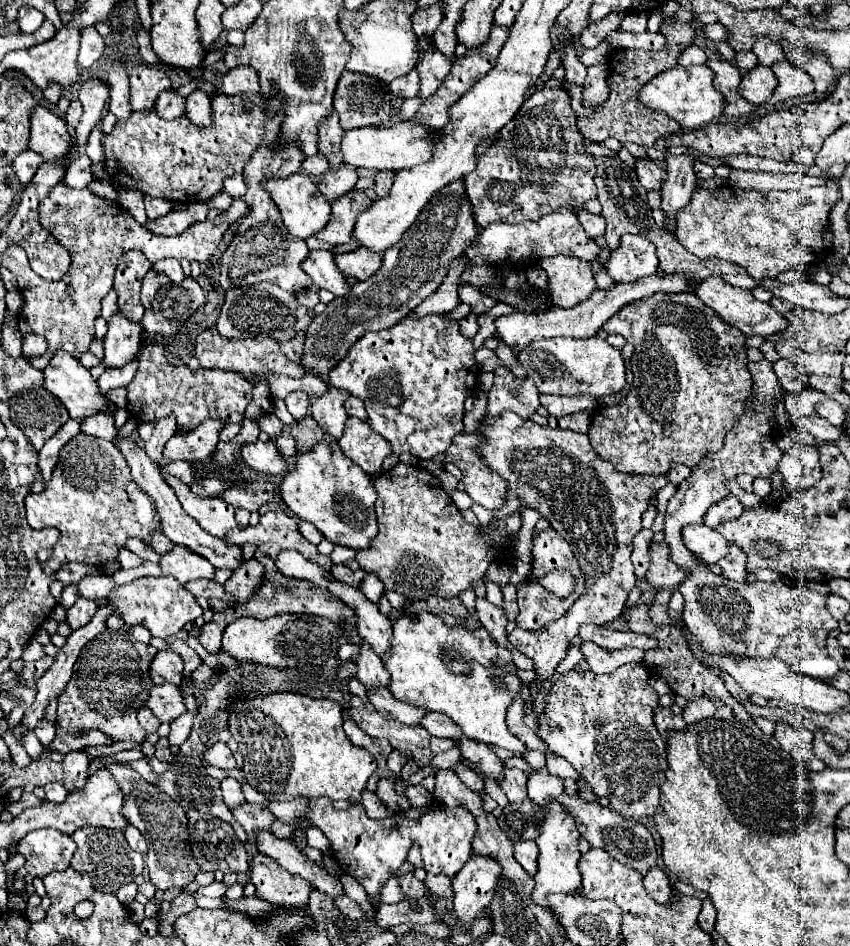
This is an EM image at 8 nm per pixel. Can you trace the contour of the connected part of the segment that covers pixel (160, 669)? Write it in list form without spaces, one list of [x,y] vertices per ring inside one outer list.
[[[162,650],[154,656],[150,664],[150,678],[154,684],[166,684],[172,682],[180,686],[182,682],[182,658],[176,652]]]

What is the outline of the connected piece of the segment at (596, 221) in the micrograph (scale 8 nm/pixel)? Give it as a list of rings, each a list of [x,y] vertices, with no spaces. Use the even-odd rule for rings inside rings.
[[[576,208],[576,216],[584,228],[584,232],[590,236],[590,238],[596,238],[596,236],[604,236],[604,228],[606,228],[606,222],[602,216],[596,216],[596,214],[590,214],[586,212],[584,208]]]

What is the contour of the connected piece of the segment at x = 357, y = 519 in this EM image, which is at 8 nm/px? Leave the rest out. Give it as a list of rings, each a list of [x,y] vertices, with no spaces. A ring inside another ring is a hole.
[[[324,434],[324,440],[314,444],[310,452],[296,452],[294,466],[280,482],[280,498],[298,518],[316,524],[334,544],[360,550],[366,548],[378,532],[374,516],[376,490],[372,478],[350,460],[344,460],[338,442],[330,434]]]

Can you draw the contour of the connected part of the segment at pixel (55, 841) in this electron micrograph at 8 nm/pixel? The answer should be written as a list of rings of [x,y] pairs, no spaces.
[[[46,828],[24,836],[16,850],[26,858],[26,872],[44,878],[48,872],[66,870],[70,866],[76,844],[70,836]]]

